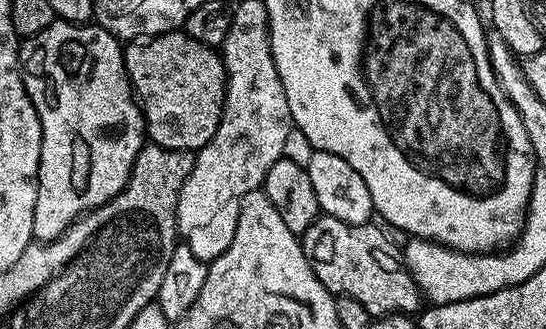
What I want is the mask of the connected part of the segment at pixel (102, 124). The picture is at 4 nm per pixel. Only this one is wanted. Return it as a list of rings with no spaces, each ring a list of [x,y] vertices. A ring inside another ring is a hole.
[[[54,19],[40,34],[40,41],[45,52],[45,77],[53,96],[39,109],[43,143],[33,236],[44,243],[54,241],[78,217],[123,191],[147,134],[145,114],[129,84],[118,38],[96,23]]]

